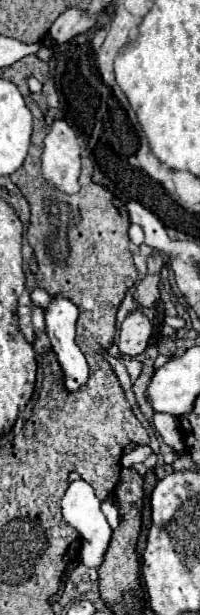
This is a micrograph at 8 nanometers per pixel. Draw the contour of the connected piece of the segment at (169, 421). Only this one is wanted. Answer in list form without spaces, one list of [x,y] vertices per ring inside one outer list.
[[[155,414],[153,416],[155,428],[161,434],[161,438],[165,440],[165,444],[169,444],[173,450],[183,450],[183,434],[181,434],[181,426],[179,420],[175,416],[169,414]]]

